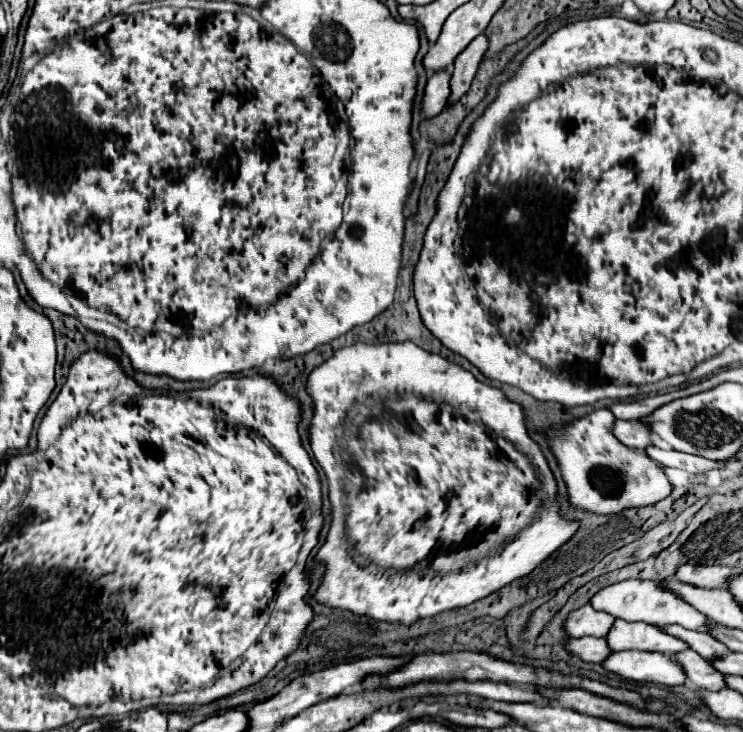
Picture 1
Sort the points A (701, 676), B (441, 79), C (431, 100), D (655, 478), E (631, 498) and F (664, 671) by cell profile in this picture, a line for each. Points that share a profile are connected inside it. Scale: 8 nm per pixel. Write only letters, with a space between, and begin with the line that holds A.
A
B C
D E
F

